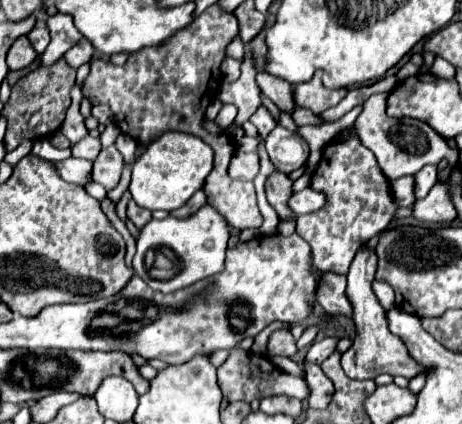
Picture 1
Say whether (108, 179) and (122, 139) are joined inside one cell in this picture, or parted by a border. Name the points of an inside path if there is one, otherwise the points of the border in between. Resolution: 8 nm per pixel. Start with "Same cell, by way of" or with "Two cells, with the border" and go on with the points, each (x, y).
Two cells, with the border (114, 145), (117, 147), (117, 150), (119, 150), (119, 152), (122, 154), (122, 157), (124, 158), (124, 161), (126, 163)

